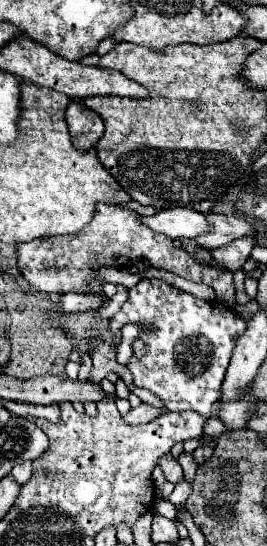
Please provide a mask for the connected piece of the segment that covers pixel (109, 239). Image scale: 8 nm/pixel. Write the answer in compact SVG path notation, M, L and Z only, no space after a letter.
M97 205L97 215L91 219L85 229L81 229L77 235L61 235L61 237L45 237L29 243L21 243L17 247L17 267L21 275L27 279L27 283L49 295L63 295L63 293L85 293L93 297L105 297L103 291L93 293L89 289L89 283L99 277L101 267L117 267L125 269L133 261L147 261L153 267L167 269L183 279L189 279L193 283L205 283L213 287L217 301L225 307L235 305L235 289L233 289L233 277L229 271L215 271L211 265L201 265L195 261L191 253L185 249L179 249L173 245L173 239L167 235L155 233L149 227L141 223L141 215L127 209L127 207L113 207L113 205Z

